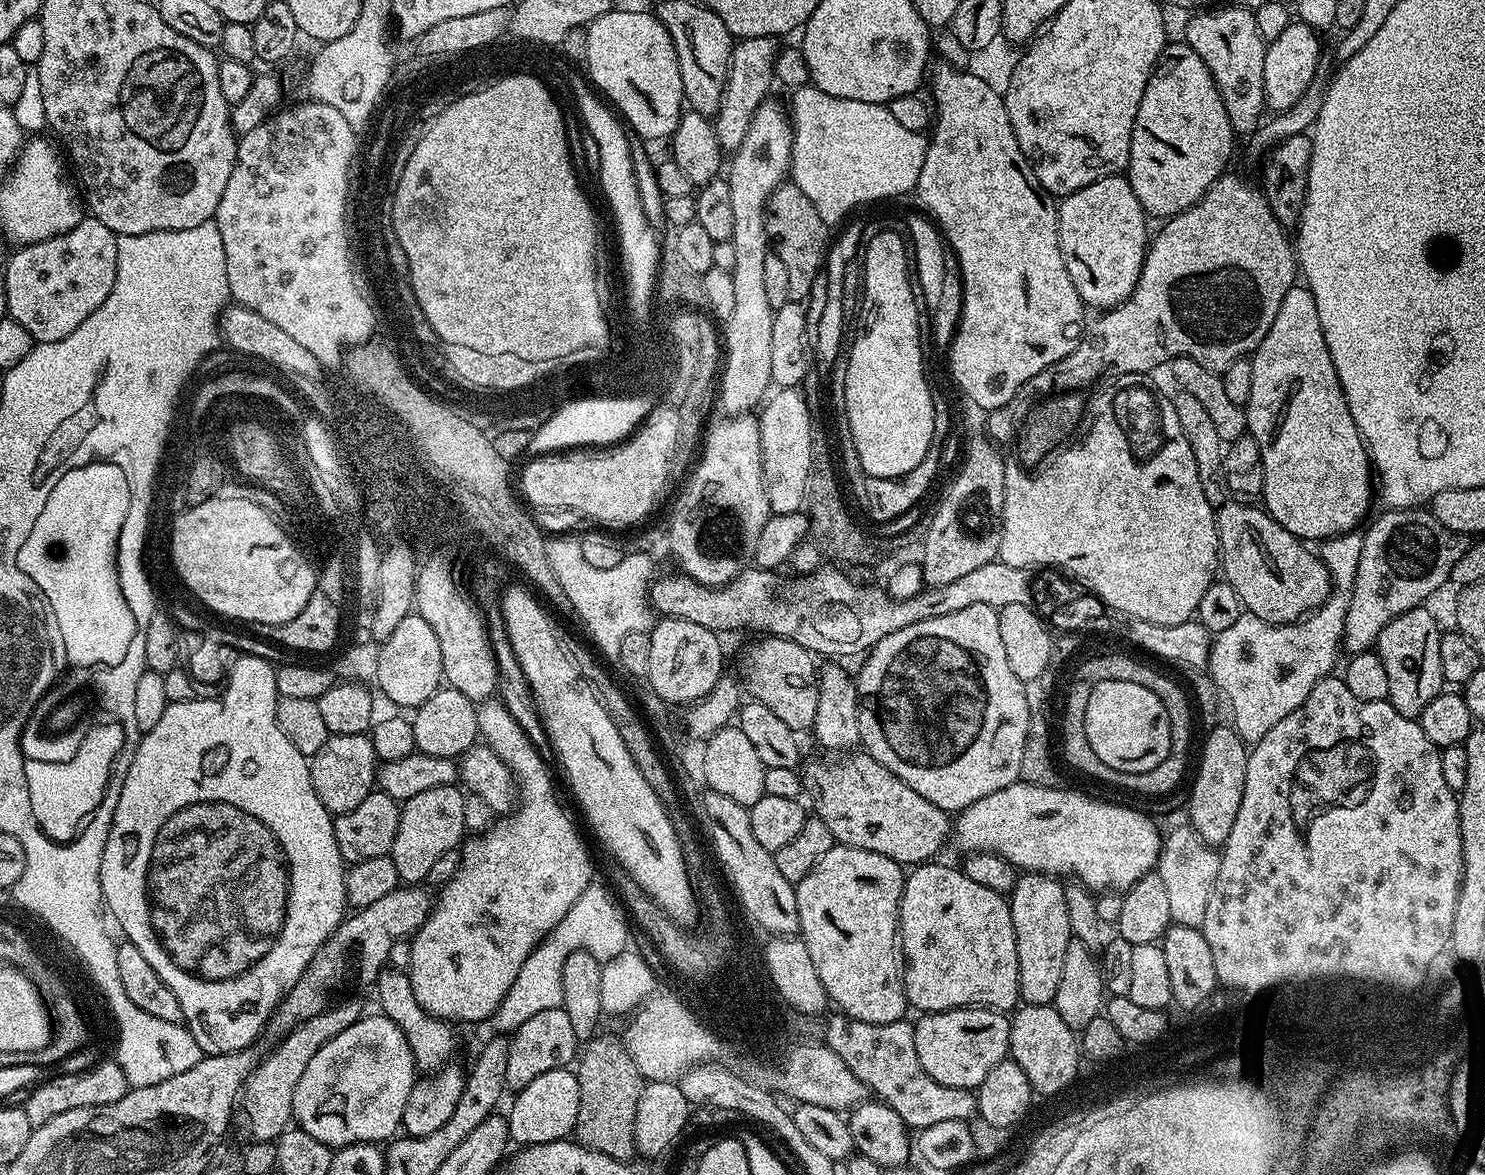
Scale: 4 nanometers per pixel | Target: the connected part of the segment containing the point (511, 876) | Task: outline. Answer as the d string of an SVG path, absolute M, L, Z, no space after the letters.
M496 698L483 701L476 709L476 717L478 718L483 743L489 744L494 750L494 754L498 754L498 758L502 758L502 762L506 762L506 766L512 771L512 777L516 779L518 803L511 814L501 815L497 819L500 821L493 828L486 829L481 836L469 835L463 841L458 852L460 865L457 866L456 873L445 882L440 897L437 900L435 897L434 903L431 905L426 922L416 931L415 936L411 937L412 953L406 969L408 976L412 979L414 998L424 1007L424 1011L429 1016L437 1016L439 1020L449 1022L461 1020L464 1024L472 1024L475 1020L487 1021L495 1014L502 998L506 998L510 986L514 986L514 978L518 978L518 970L522 970L522 962L526 962L526 958L530 958L532 951L544 941L544 937L551 932L552 928L558 926L558 922L562 922L562 918L566 918L570 906L574 906L574 902L578 902L578 898L582 898L582 890L586 890L594 880L594 876L592 876L592 856L588 853L588 848L584 845L584 840L580 837L575 822L568 817L567 810L556 801L556 788L552 785L552 776L548 773L543 758L536 753L535 746L528 741L523 726L512 717L511 710L506 705L499 704L498 701L499 699Z

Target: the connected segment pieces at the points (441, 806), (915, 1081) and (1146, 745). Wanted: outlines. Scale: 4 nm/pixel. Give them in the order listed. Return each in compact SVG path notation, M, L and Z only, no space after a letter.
M451 784L434 786L434 790L422 790L422 794L414 794L414 798L403 801L398 834L394 834L390 855L405 885L416 886L424 882L447 852L455 853L461 847L466 836L464 823L468 820L463 795L465 793L456 784Z
M843 1014L835 1015L829 1018L824 1028L823 1043L834 1050L834 1054L838 1054L846 1066L850 1066L854 1078L861 1080L875 1099L888 1104L890 1110L902 1118L905 1128L921 1130L938 1122L972 1122L977 1119L973 1089L942 1086L934 1082L926 1070L922 1070L918 1050L912 1045L913 1025L907 1019L875 1024L850 1020Z
M1098 682L1090 687L1090 698L1084 711L1084 729L1090 742L1090 750L1114 770L1126 772L1152 771L1171 749L1170 722L1167 720L1167 708L1158 700L1156 694L1138 682Z

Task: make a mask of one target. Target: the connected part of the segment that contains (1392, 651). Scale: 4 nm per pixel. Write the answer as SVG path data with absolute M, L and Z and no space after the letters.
M1421 606L1410 610L1406 614L1398 614L1382 630L1378 641L1378 651L1382 658L1382 666L1386 666L1386 678L1390 681L1390 690L1388 691L1388 703L1411 720L1417 719L1434 702L1434 698L1440 692L1445 691L1446 681L1442 674L1442 658L1438 658L1438 646L1442 635L1442 628L1436 625L1436 620L1427 612L1427 607Z

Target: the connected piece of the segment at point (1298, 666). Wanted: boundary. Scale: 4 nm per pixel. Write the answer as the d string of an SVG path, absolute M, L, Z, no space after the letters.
M1359 531L1347 532L1345 536L1334 536L1319 545L1318 555L1331 572L1332 583L1336 589L1328 597L1328 601L1315 612L1290 624L1271 624L1257 616L1245 614L1238 618L1238 622L1234 622L1234 626L1222 630L1213 639L1212 657L1209 660L1210 675L1223 699L1228 699L1228 704L1232 707L1232 716L1236 719L1234 727L1241 740L1261 740L1266 733L1274 730L1274 726L1278 726L1278 722L1282 722L1282 718L1286 718L1286 714L1298 710L1298 706L1306 702L1310 690L1314 690L1317 682L1335 669L1332 667L1335 666L1336 659L1342 656L1349 590L1354 586L1354 578L1358 574L1358 558L1362 558L1363 545L1364 538Z

